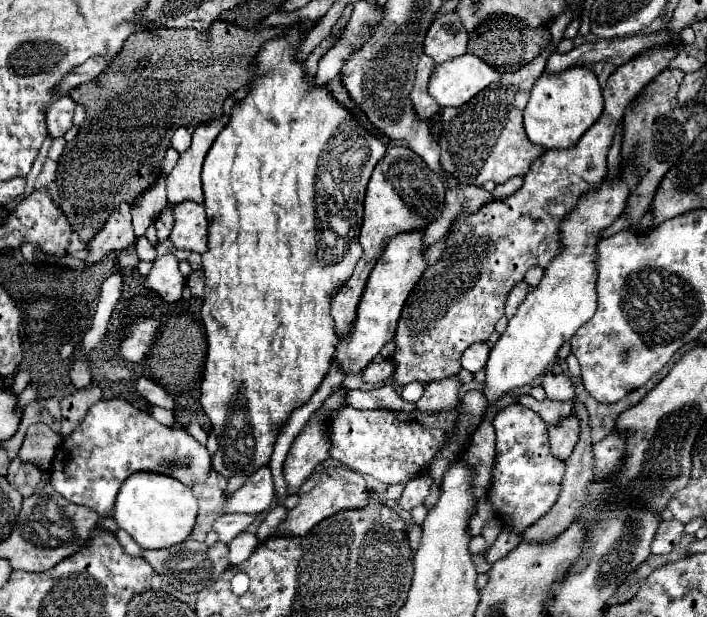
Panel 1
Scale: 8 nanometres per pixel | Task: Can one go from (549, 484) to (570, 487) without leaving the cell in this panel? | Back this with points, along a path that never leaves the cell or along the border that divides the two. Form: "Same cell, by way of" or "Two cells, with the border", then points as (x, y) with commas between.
Two cells, with the border (523, 532), (531, 524), (540, 520), (541, 516), (544, 516), (557, 501), (565, 473), (564, 461)

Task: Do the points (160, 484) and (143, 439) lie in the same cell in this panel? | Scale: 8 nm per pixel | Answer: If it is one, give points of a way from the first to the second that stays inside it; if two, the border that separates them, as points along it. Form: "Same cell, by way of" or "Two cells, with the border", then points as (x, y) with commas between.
Two cells, with the border (113, 511), (117, 494), (124, 481), (138, 471), (165, 473), (191, 487)

